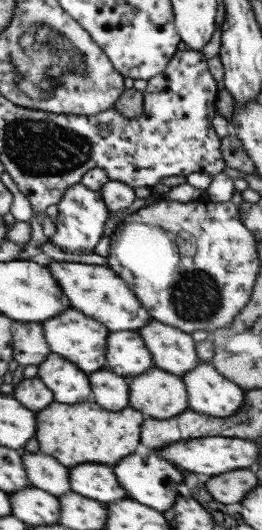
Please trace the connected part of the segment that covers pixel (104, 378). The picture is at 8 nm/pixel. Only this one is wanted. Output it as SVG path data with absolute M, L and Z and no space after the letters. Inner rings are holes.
M106 368L86 375L91 384L92 400L103 410L118 411L128 408L128 380L126 378Z

